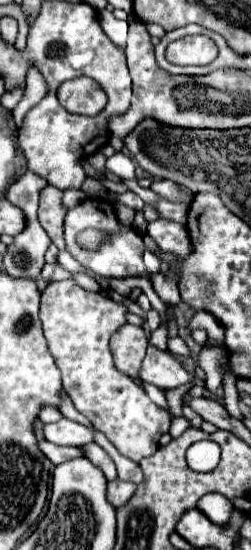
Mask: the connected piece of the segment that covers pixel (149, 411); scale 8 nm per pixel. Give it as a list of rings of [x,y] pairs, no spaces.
[[[74,279],[52,281],[42,291],[40,321],[48,349],[56,367],[62,371],[64,391],[94,429],[102,431],[124,457],[138,463],[158,449],[160,435],[170,429],[170,413],[152,403],[134,379],[122,375],[112,365],[108,341],[126,323],[126,313],[126,305],[112,297],[86,291]]]

